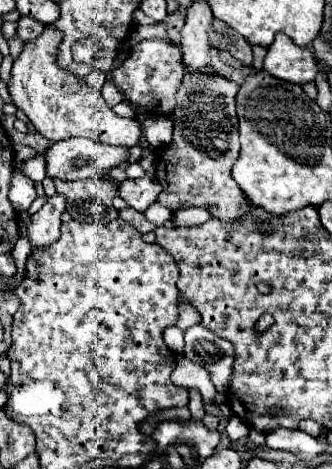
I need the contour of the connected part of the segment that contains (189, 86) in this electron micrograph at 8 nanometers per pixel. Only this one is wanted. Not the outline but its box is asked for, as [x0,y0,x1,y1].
[156,73,250,221]

